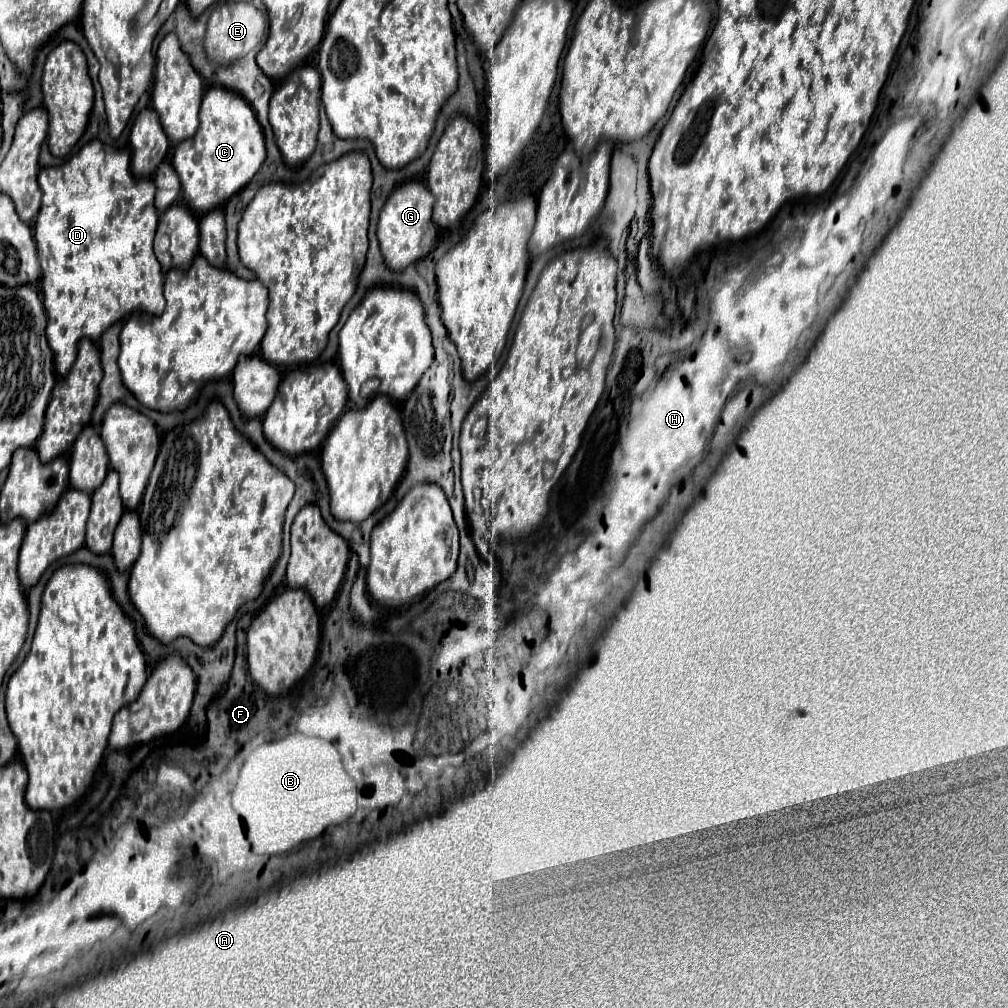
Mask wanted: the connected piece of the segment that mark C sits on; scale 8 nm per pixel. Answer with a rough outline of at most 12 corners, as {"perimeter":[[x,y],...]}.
{"perimeter":[[213,87],[173,167],[193,213],[237,195],[265,161],[241,95]]}

